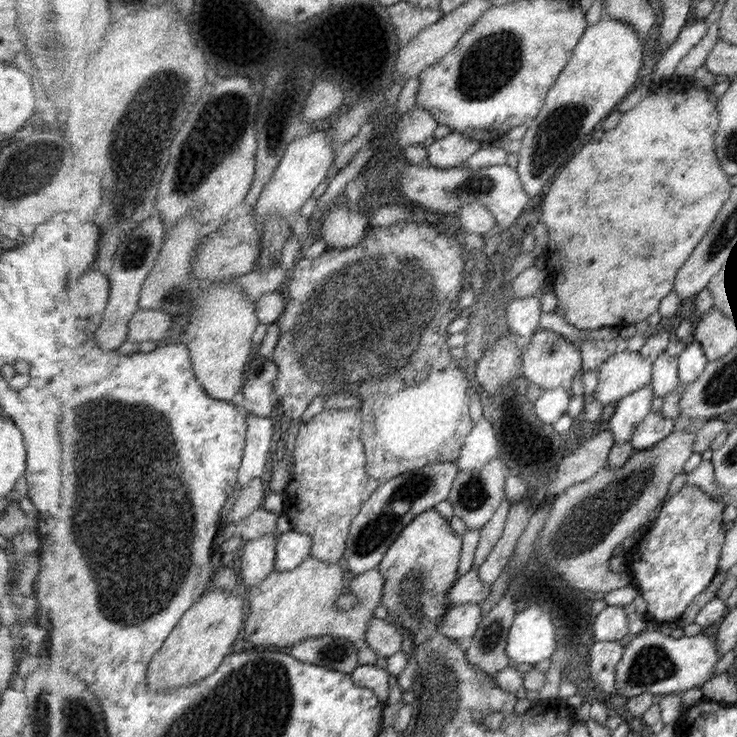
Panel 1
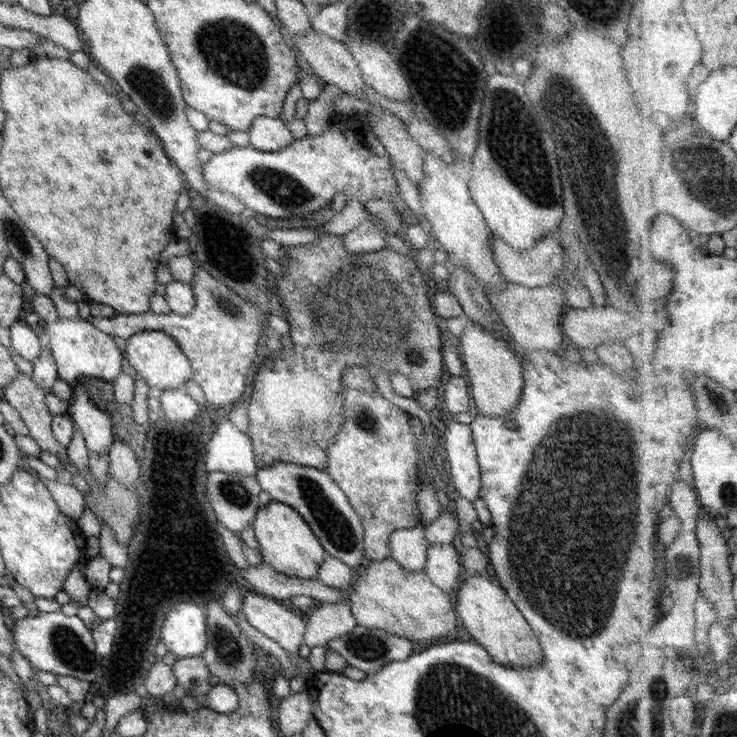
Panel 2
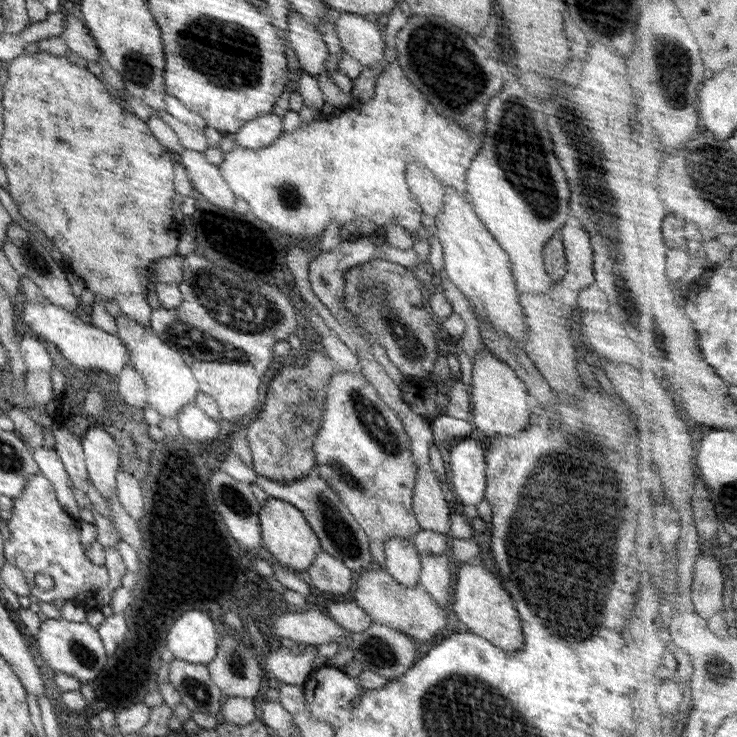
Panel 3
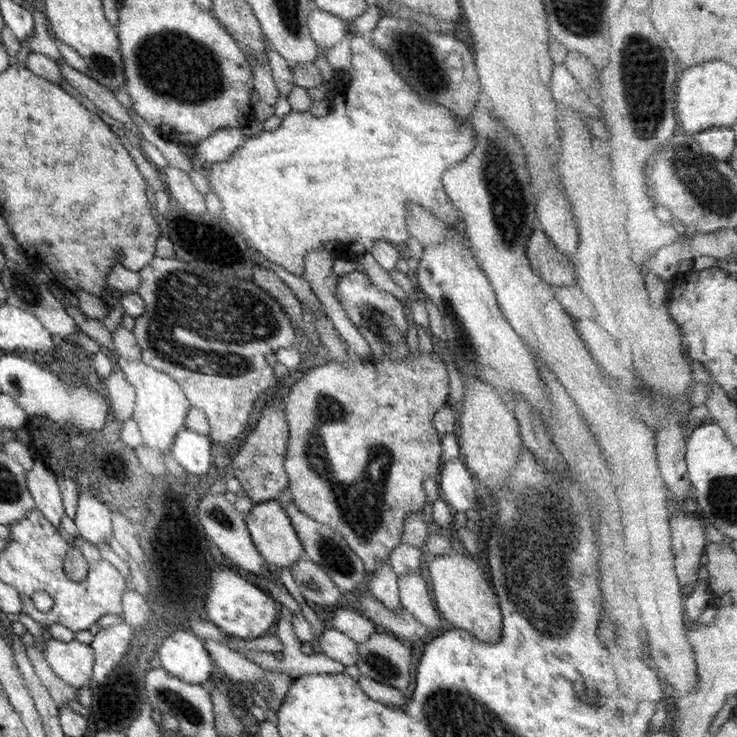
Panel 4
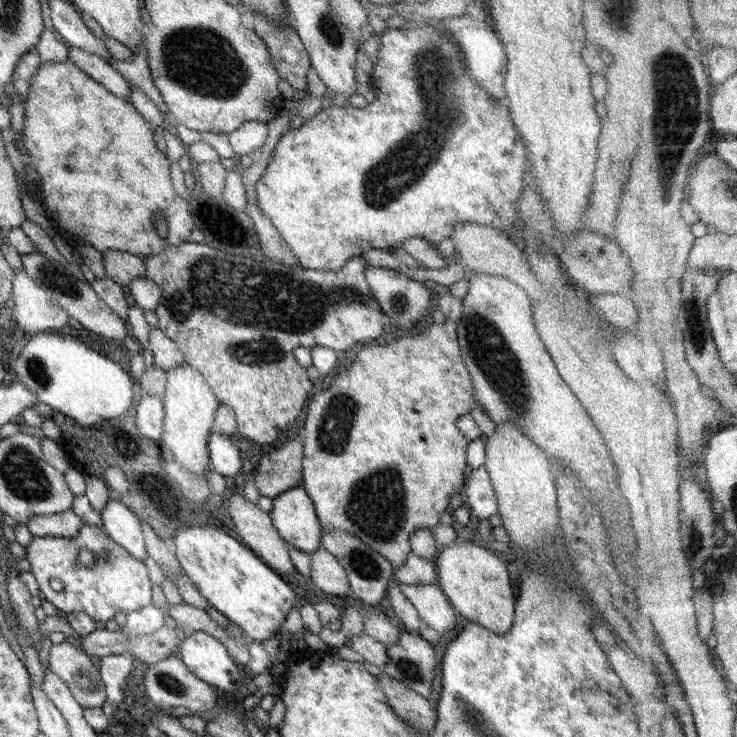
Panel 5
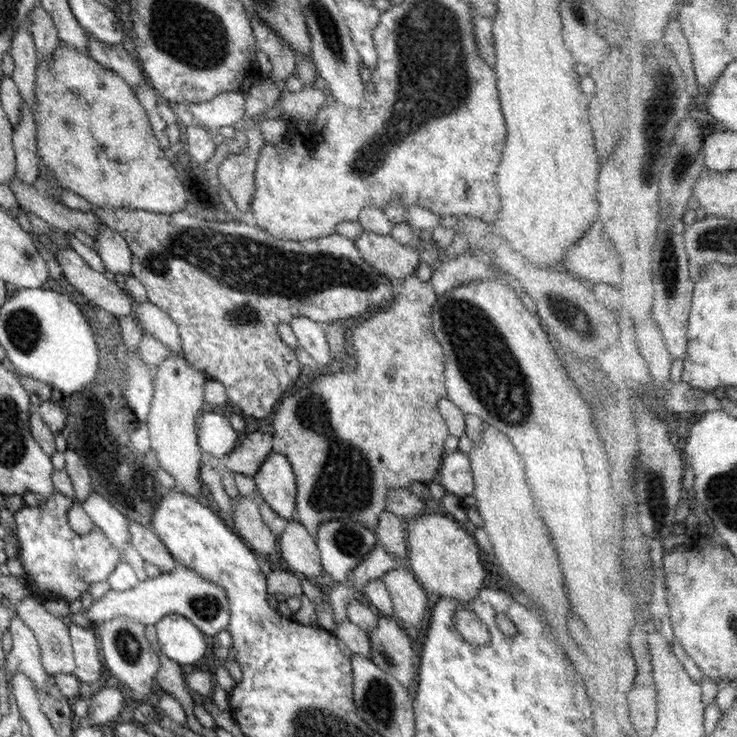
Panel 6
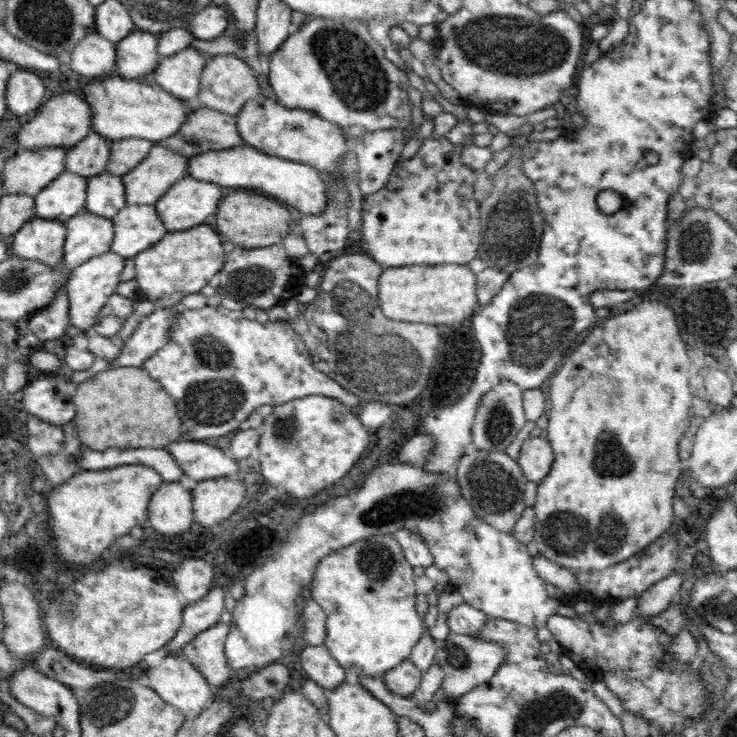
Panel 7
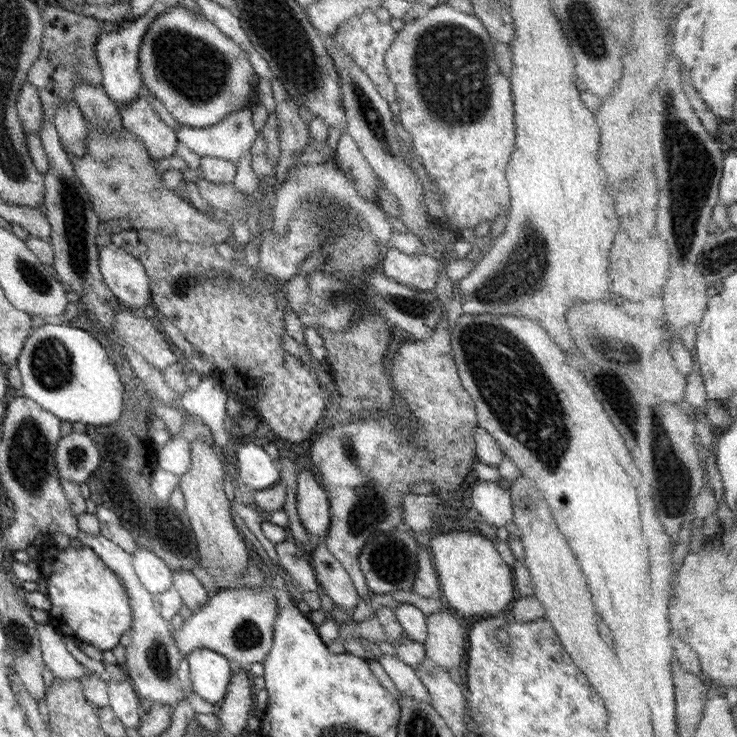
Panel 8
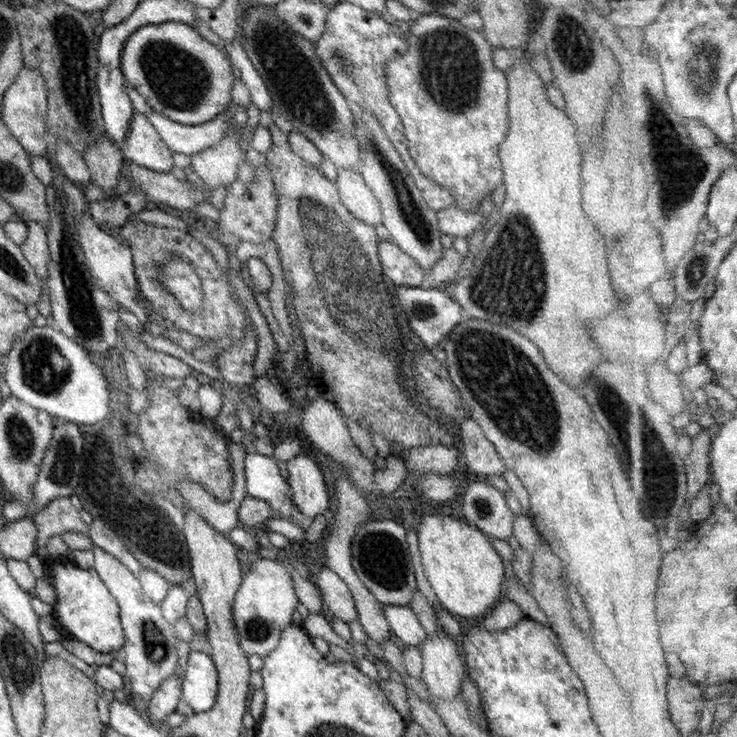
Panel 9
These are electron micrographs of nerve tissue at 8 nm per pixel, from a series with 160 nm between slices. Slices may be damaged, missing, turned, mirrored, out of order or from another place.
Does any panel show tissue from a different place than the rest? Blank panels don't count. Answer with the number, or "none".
7

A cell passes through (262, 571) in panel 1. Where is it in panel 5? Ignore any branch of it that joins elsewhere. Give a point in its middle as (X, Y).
(433, 607)

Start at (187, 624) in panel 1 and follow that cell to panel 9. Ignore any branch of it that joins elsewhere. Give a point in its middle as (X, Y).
(464, 572)

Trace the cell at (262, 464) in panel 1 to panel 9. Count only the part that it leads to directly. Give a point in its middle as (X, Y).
(484, 508)

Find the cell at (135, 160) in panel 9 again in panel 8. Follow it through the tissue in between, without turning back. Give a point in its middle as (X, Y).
(137, 117)

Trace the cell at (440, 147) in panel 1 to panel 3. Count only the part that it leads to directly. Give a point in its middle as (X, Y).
(260, 132)

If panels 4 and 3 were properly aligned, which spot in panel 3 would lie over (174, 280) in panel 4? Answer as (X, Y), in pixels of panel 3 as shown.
(198, 269)

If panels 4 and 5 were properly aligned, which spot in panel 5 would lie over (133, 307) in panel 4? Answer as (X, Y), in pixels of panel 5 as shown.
(157, 295)

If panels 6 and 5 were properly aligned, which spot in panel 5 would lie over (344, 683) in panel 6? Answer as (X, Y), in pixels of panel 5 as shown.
(379, 708)

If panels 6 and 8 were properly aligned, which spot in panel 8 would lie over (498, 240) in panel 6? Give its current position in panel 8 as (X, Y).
(516, 260)

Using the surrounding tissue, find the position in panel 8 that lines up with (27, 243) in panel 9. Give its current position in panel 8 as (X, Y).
(37, 239)

